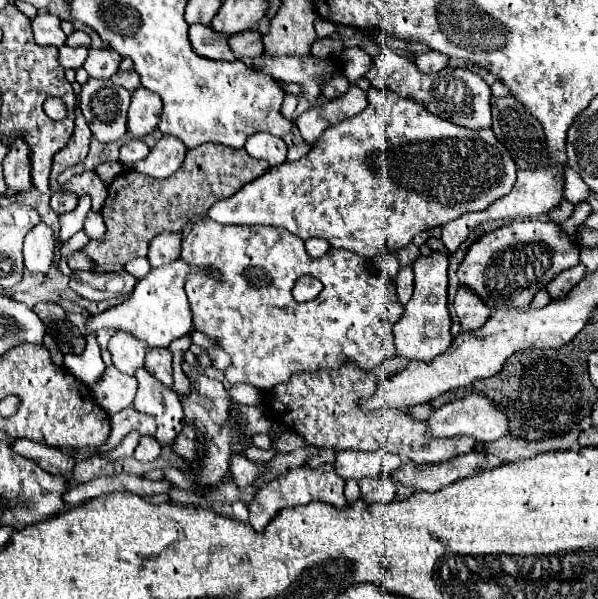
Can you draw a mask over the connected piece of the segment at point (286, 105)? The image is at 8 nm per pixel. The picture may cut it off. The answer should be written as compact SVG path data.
M286 94L284 98L284 102L282 104L282 115L286 119L290 119L292 114L295 111L295 108L298 104L299 96Z

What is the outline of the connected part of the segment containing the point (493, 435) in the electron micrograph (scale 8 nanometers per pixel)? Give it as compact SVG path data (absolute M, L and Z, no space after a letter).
M470 394L466 398L454 400L438 408L428 420L428 436L436 438L452 438L452 436L472 436L478 444L494 442L500 436L508 434L508 420L502 410L498 410L492 400L484 394Z

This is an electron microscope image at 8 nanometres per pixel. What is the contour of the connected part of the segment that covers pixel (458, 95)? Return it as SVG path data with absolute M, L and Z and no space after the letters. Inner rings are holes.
M382 44L380 54L372 58L372 68L366 78L372 86L392 90L404 98L412 98L438 118L472 130L490 128L490 86L468 68L444 68L436 74L422 74L408 56L402 56Z

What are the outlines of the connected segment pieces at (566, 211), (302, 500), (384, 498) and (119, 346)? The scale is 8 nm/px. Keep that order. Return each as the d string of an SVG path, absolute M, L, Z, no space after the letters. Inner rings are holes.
M562 200L556 208L552 208L552 210L548 212L548 218L554 220L554 222L560 222L560 224L562 224L562 222L566 222L566 220L572 216L572 212L574 212L574 204Z
M322 464L318 468L308 468L308 466L300 466L300 468L290 468L286 472L282 472L280 476L276 476L272 482L268 482L264 488L260 488L254 496L254 500L250 502L250 524L256 532L262 532L266 528L266 524L284 508L294 508L294 506L304 506L310 504L314 500L322 500L328 502L336 508L344 508L348 504L346 496L344 496L344 478L340 478L334 472L332 464Z
M362 478L358 480L360 490L362 490L362 498L368 502L392 502L396 496L396 484L392 480L386 478Z
M116 332L110 342L108 350L112 354L114 366L124 372L124 374L134 374L140 366L144 366L144 356L146 356L146 344L142 340L134 340L128 332Z

